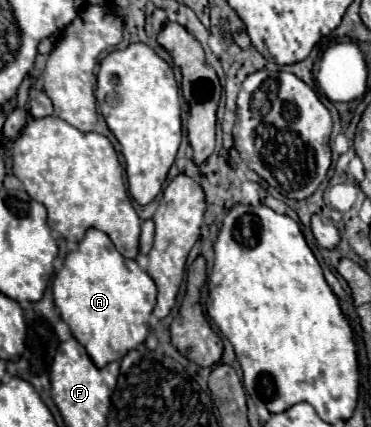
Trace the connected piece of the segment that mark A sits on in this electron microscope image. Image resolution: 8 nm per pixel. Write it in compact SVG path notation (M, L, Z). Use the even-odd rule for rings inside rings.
M98 229L86 231L78 249L66 257L62 271L56 275L52 283L52 291L54 291L54 303L60 309L62 321L70 327L76 341L90 353L90 359L100 369L112 361L120 361L128 351L136 349L140 343L146 341L148 321L156 305L156 285L148 277L148 273L138 267L136 261L126 259L116 251L114 243L106 233Z

